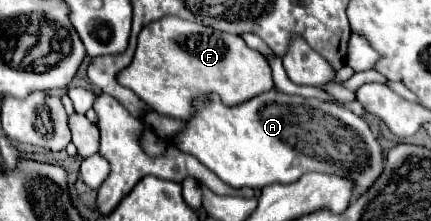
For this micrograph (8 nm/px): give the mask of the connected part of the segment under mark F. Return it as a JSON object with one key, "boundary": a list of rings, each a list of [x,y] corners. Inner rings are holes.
{"boundary":[[[164,16],[138,34],[132,66],[118,74],[118,82],[138,94],[154,112],[180,120],[192,114],[190,102],[206,92],[216,92],[224,104],[234,106],[274,88],[266,58],[248,48],[240,36],[192,24],[178,16]]]}

